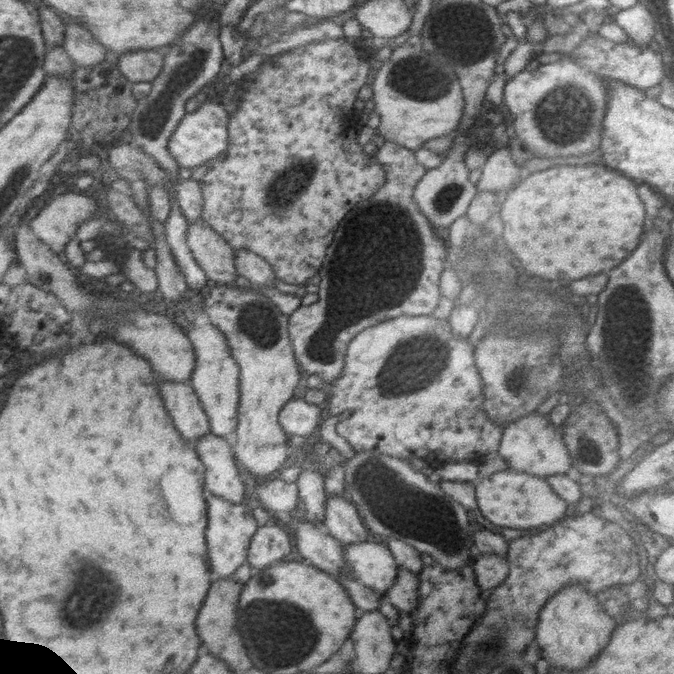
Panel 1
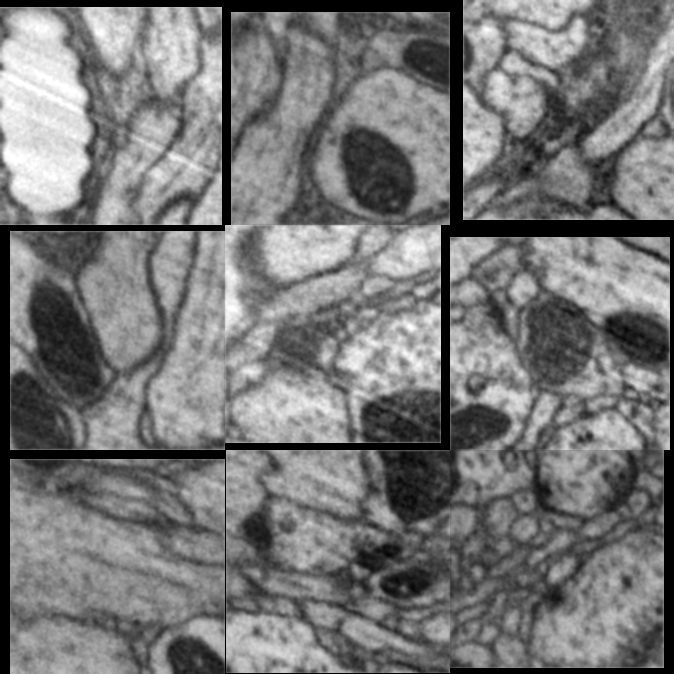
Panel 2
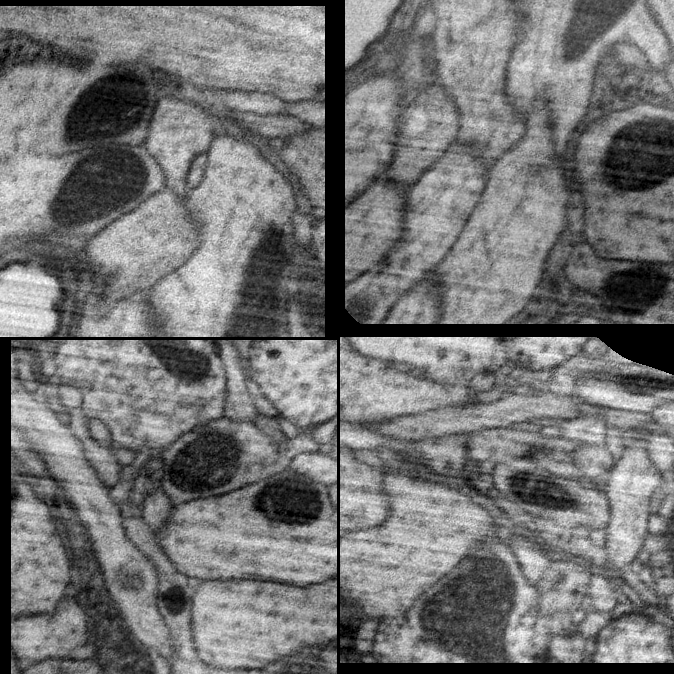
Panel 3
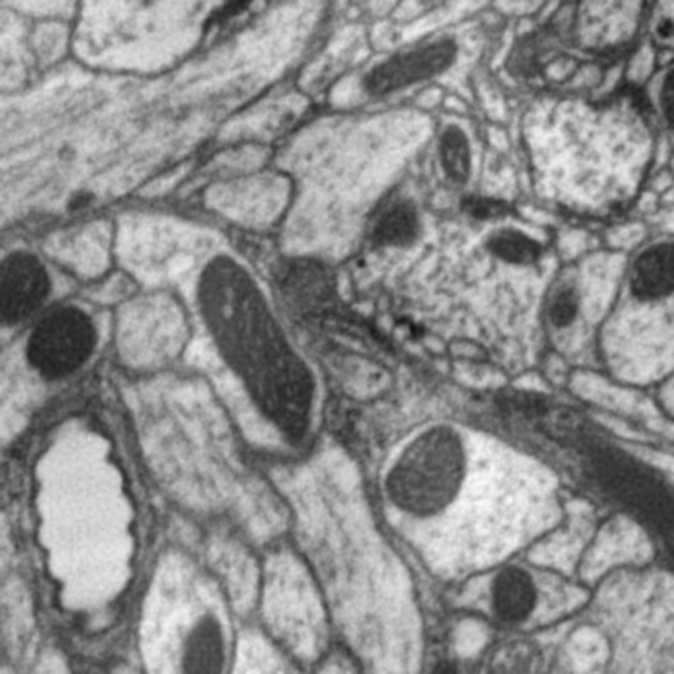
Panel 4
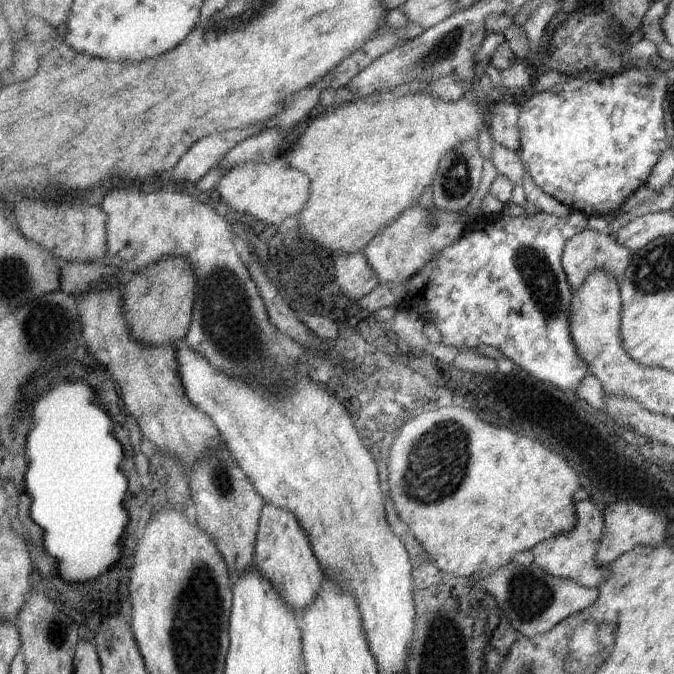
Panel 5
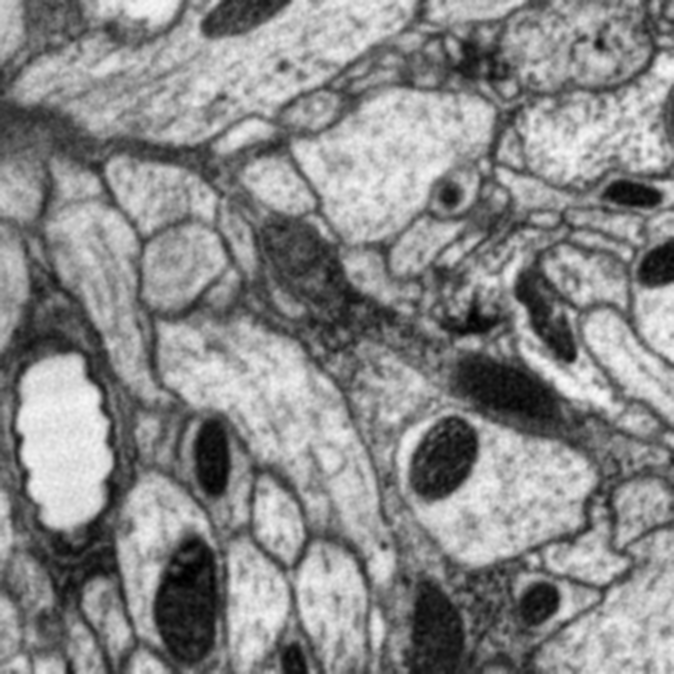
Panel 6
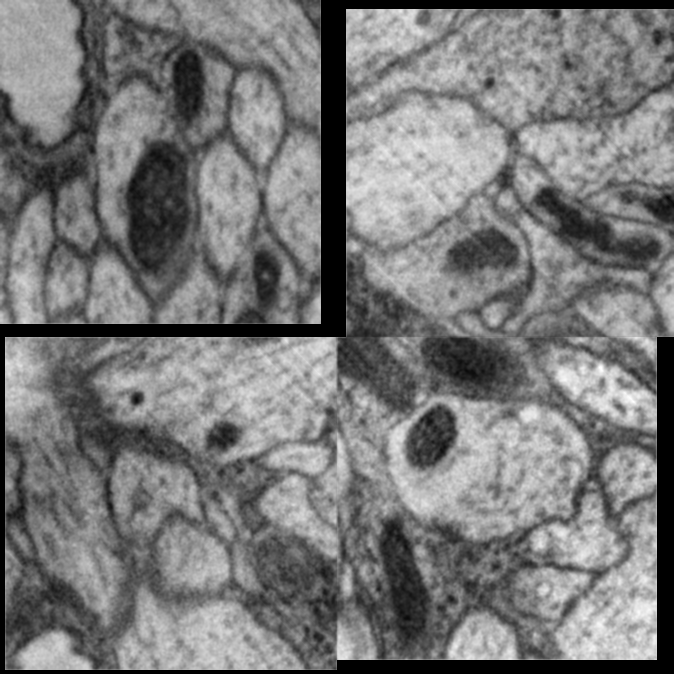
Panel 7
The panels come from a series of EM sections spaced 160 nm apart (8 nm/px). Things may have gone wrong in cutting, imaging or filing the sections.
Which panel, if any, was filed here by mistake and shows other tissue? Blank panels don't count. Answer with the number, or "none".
1

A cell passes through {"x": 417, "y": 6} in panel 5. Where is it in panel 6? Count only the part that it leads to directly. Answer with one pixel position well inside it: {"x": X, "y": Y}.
{"x": 446, "y": 6}

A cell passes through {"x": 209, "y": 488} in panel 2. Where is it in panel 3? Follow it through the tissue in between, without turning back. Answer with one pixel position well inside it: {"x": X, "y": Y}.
{"x": 348, "y": 494}

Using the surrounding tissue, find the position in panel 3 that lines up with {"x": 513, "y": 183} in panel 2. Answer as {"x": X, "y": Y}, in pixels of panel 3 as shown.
{"x": 79, "y": 549}

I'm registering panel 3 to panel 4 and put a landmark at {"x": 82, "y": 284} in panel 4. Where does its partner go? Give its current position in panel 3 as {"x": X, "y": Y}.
{"x": 166, "y": 136}

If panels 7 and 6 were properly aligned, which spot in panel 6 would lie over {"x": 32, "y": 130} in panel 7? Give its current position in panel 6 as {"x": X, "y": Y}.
{"x": 48, "y": 481}

